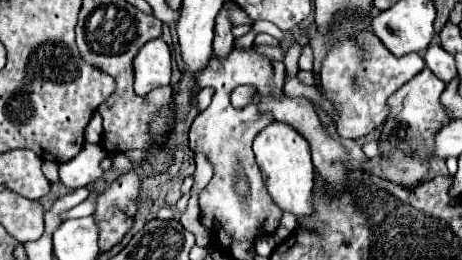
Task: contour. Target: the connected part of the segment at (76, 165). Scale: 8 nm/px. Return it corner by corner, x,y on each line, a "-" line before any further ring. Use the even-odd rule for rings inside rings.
85,144
83,150
65,164
59,164
59,178
63,186
71,186
71,178
81,178
81,174
103,174
99,162
105,158
101,144

